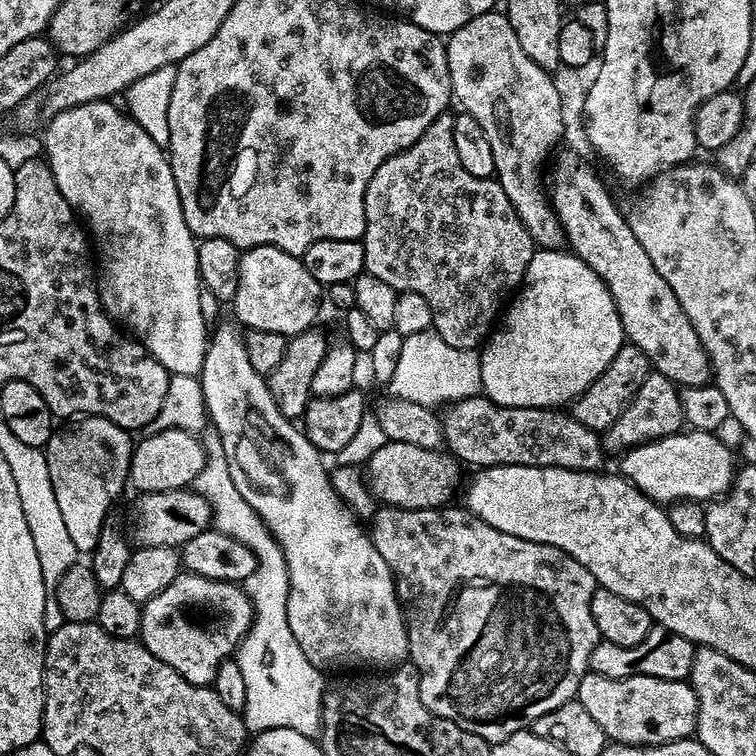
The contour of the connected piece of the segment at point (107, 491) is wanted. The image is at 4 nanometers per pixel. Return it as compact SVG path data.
M85 416L73 424L76 424L73 428L53 431L44 457L66 530L77 538L95 538L109 519L112 503L123 494L124 484L126 488L129 483L134 440L128 437L129 429L120 428L101 416Z

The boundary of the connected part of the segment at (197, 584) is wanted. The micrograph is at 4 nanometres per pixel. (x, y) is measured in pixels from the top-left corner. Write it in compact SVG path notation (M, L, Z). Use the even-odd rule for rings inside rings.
M181 571L180 576L174 578L174 582L166 586L166 590L162 590L162 594L154 594L154 598L147 600L142 605L141 612L143 624L140 627L138 639L144 648L150 650L154 658L166 662L166 666L178 670L178 674L182 674L186 682L205 686L214 684L218 668L239 648L240 641L252 629L254 615L252 599L248 597L248 593L240 584L222 582L214 578L202 578L198 574L185 571Z

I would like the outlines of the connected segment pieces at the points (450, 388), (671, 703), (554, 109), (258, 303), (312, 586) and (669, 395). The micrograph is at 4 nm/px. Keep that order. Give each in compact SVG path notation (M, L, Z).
M435 330L405 336L394 378L390 378L386 392L389 397L398 400L429 406L447 406L457 400L479 396L482 392L480 352L476 348L450 346L450 342L446 342L446 338L439 336Z
M591 670L584 673L575 694L575 699L586 706L594 722L602 726L605 737L618 744L665 744L675 740L687 740L695 733L698 718L698 698L691 683L683 680L650 678L649 676L631 676L630 678L606 678L594 674Z
M500 10L470 18L466 26L454 30L447 37L446 47L455 103L460 103L464 107L461 109L472 116L474 122L482 126L482 130L486 130L486 139L490 142L490 150L494 154L494 178L502 186L502 190L506 190L510 206L514 206L522 226L526 226L537 249L563 249L566 244L564 231L554 214L542 176L540 180L540 163L544 159L545 163L553 155L557 147L555 144L564 136L564 104L560 101L560 92L552 81L553 77L542 66L526 58L526 50L522 50L518 37L514 35L514 26L510 26L507 15Z
M274 246L249 248L241 255L240 278L234 301L234 320L237 325L253 332L273 332L291 338L317 323L316 315L320 312L320 302L322 304L322 286L314 278L314 274L306 270L301 257L286 254L286 250L278 250Z
M220 322L215 325L198 379L202 386L202 394L206 402L211 427L216 430L221 438L234 484L237 486L238 492L242 494L242 498L261 516L262 522L272 532L272 536L279 542L280 548L284 551L284 557L288 563L287 618L290 622L290 632L294 634L298 646L302 646L302 654L306 654L306 658L311 664L321 670L327 669L327 664L332 668L352 668L348 670L391 670L400 667L409 659L408 625L404 623L400 599L396 597L396 581L392 579L390 566L386 566L386 558L382 558L382 554L378 554L369 529L362 523L361 518L335 492L335 488L331 484L329 469L327 467L324 469L325 457L308 441L297 425L296 428L292 425L295 423L289 417L280 413L280 407L276 405L276 399L273 398L272 391L268 389L267 379L262 374L258 374L258 370L254 370L254 365L250 362L250 354L246 354L244 332L235 323L225 324L225 322Z
M655 370L649 371L646 382L638 386L638 394L634 394L626 410L622 410L616 421L602 433L605 453L623 454L629 452L631 448L638 447L639 444L666 438L681 431L685 427L685 422L680 394L681 389L670 378L666 378L666 374Z

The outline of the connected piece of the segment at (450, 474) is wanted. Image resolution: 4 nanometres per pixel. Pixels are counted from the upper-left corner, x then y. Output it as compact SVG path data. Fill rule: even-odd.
M389 440L368 459L366 483L376 500L390 508L442 508L451 505L452 495L461 491L460 471L460 461L447 451Z

